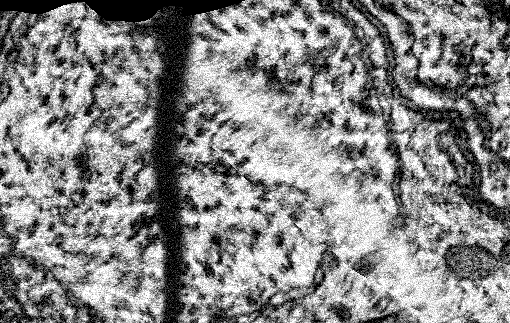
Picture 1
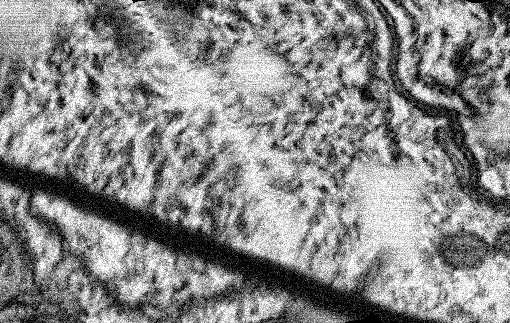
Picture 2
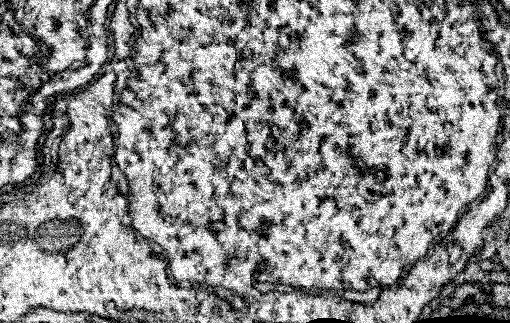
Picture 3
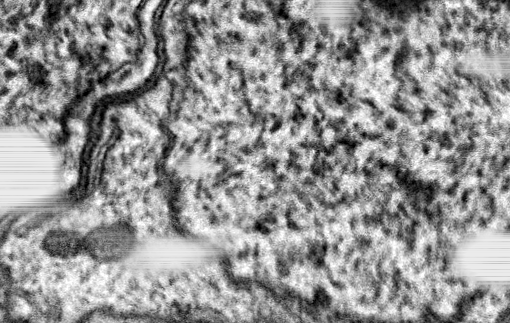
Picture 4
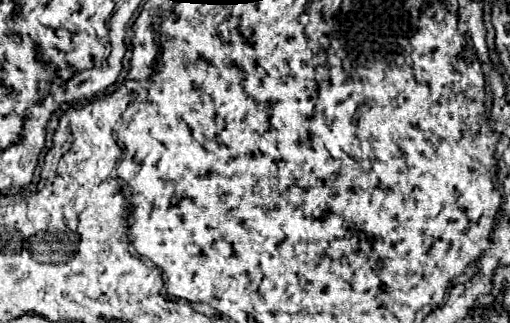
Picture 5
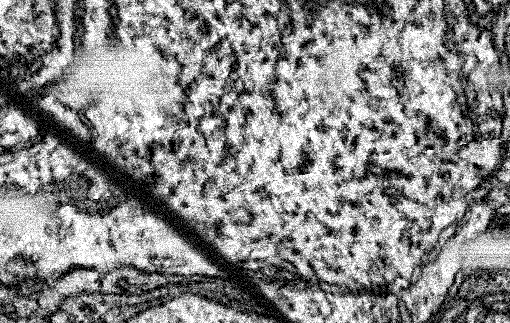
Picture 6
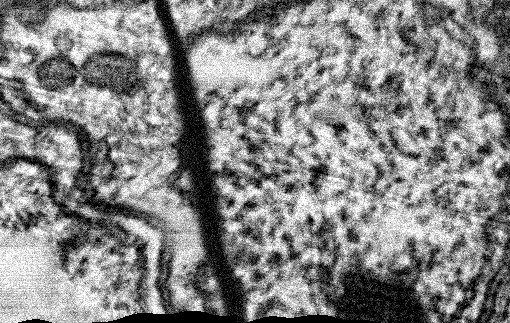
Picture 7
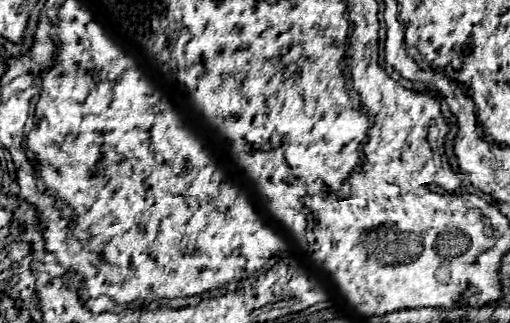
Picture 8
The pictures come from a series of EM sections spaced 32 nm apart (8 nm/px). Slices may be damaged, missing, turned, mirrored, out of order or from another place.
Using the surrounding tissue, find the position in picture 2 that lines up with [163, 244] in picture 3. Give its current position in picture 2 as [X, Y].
[349, 280]

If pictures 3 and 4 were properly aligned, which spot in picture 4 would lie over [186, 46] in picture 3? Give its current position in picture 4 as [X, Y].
[235, 55]

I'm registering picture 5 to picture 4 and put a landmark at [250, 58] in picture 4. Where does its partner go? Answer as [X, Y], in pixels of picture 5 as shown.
[213, 83]

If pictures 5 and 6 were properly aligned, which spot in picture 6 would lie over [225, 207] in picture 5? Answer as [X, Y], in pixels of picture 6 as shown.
[199, 183]

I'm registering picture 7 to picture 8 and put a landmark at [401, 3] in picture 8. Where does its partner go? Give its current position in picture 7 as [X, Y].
[140, 286]

